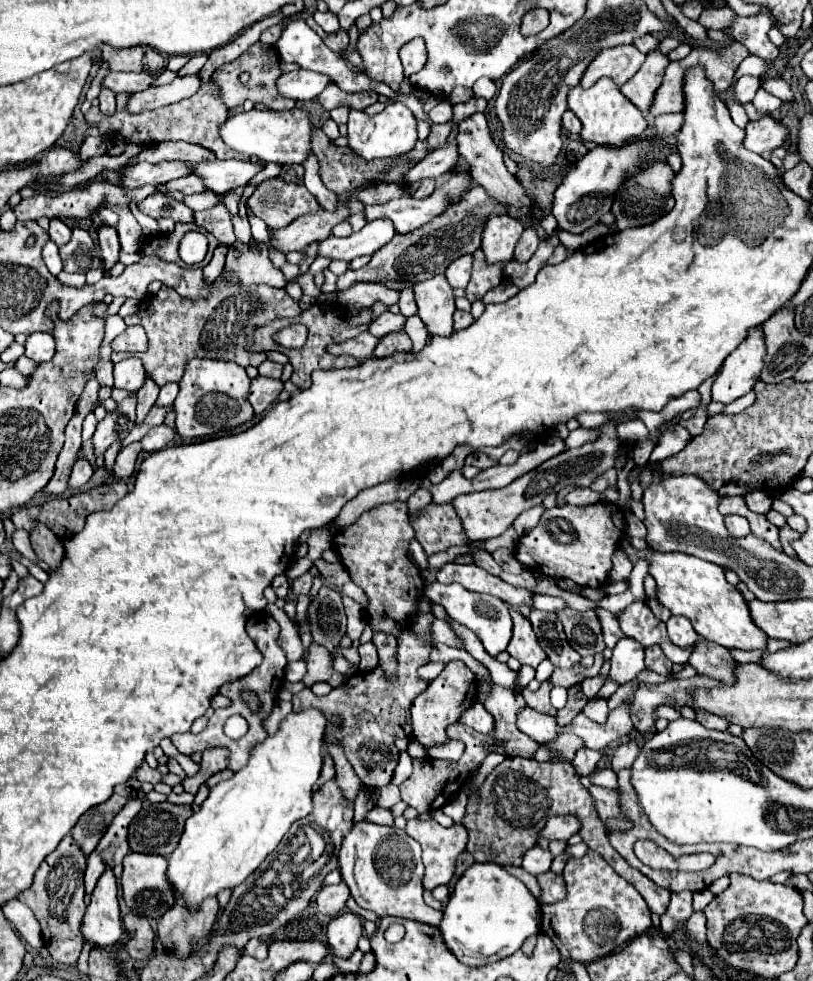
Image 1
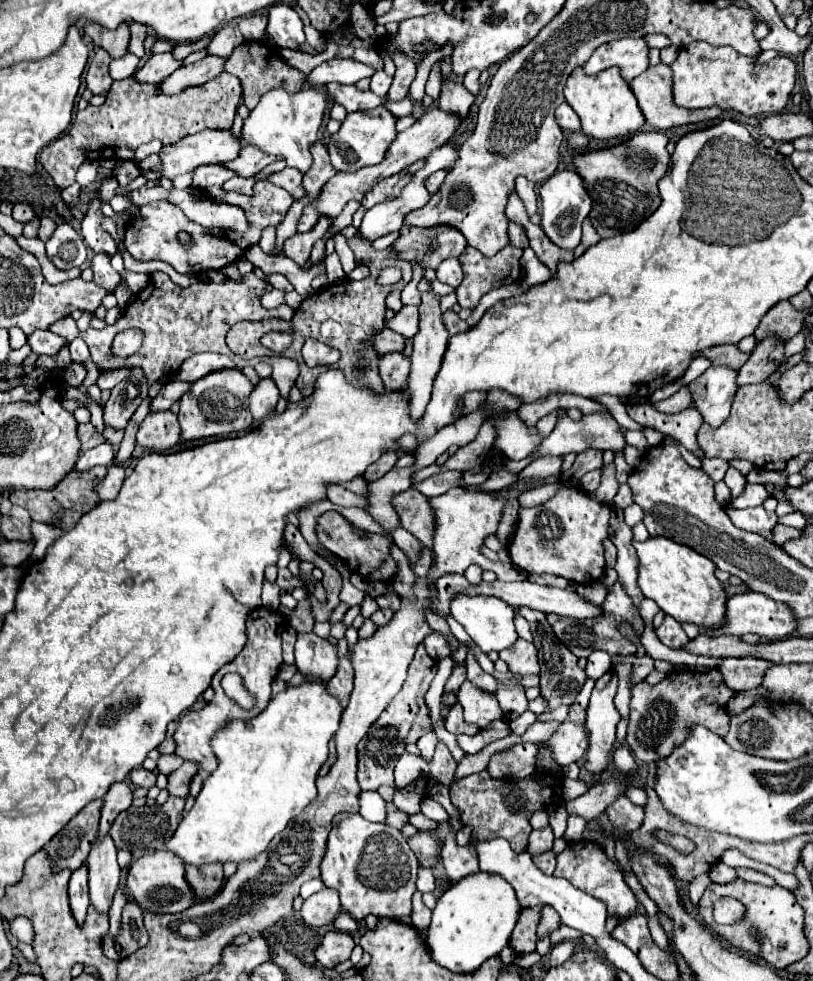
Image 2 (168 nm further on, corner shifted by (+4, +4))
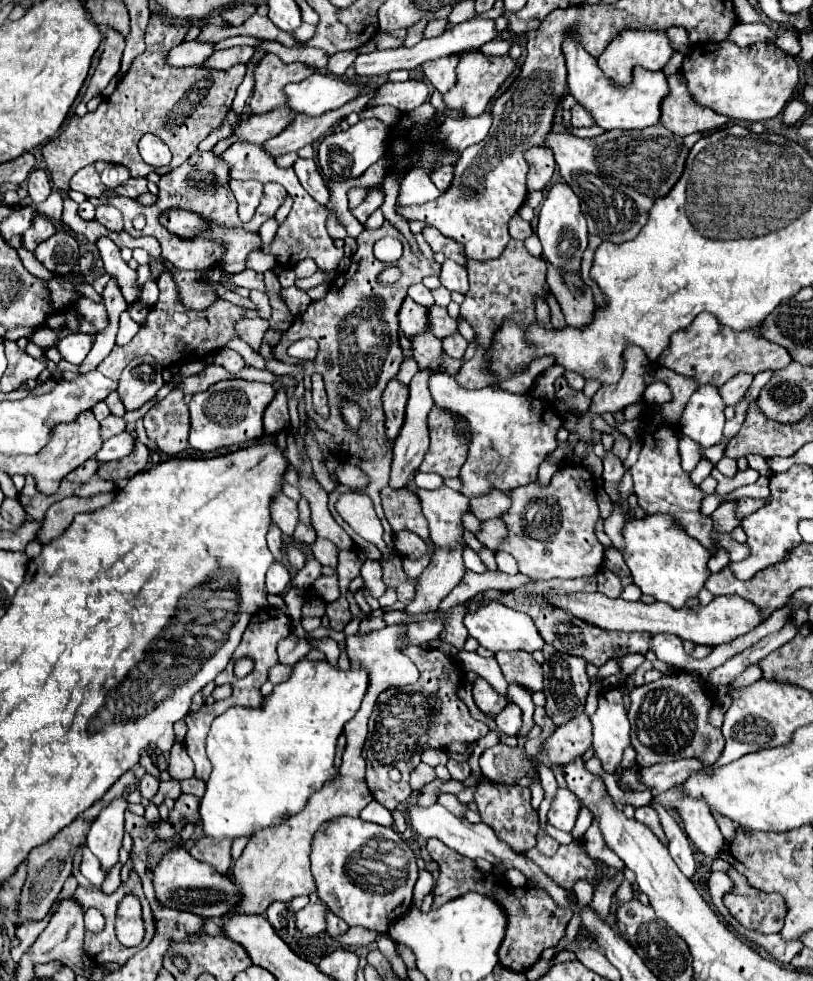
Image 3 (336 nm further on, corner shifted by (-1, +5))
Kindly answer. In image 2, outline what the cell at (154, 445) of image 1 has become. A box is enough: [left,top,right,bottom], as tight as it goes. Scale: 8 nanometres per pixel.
[138,411,180,451]

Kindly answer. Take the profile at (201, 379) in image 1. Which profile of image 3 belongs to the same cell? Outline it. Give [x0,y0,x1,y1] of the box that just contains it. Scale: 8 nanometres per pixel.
[189,380,277,454]

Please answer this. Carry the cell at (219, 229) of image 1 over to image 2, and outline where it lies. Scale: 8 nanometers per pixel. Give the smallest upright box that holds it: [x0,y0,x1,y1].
[222,177,254,191]

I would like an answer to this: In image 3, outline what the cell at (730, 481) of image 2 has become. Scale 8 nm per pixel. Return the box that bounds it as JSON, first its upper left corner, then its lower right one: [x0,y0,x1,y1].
[717,456,737,476]

